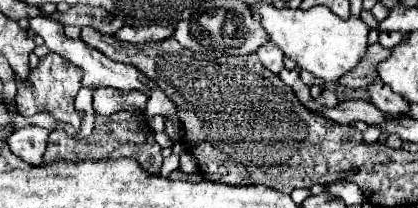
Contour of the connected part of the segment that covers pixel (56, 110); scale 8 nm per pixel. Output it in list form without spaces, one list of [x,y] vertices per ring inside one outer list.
[[[50,52],[46,58],[40,60],[40,64],[36,68],[30,70],[28,76],[30,86],[18,86],[18,94],[16,94],[16,104],[18,104],[18,112],[24,118],[34,116],[36,112],[46,112],[52,118],[56,118],[58,122],[70,124],[74,126],[74,130],[80,130],[80,114],[74,108],[74,98],[76,92],[82,86],[82,70],[78,66],[68,66],[64,64],[62,56]]]

